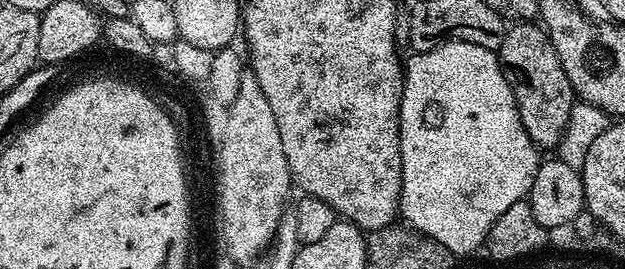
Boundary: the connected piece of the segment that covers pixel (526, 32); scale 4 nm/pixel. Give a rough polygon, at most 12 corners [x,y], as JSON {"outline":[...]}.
{"outline":[[540,23],[506,31],[501,69],[523,130],[556,149],[575,93]]}

